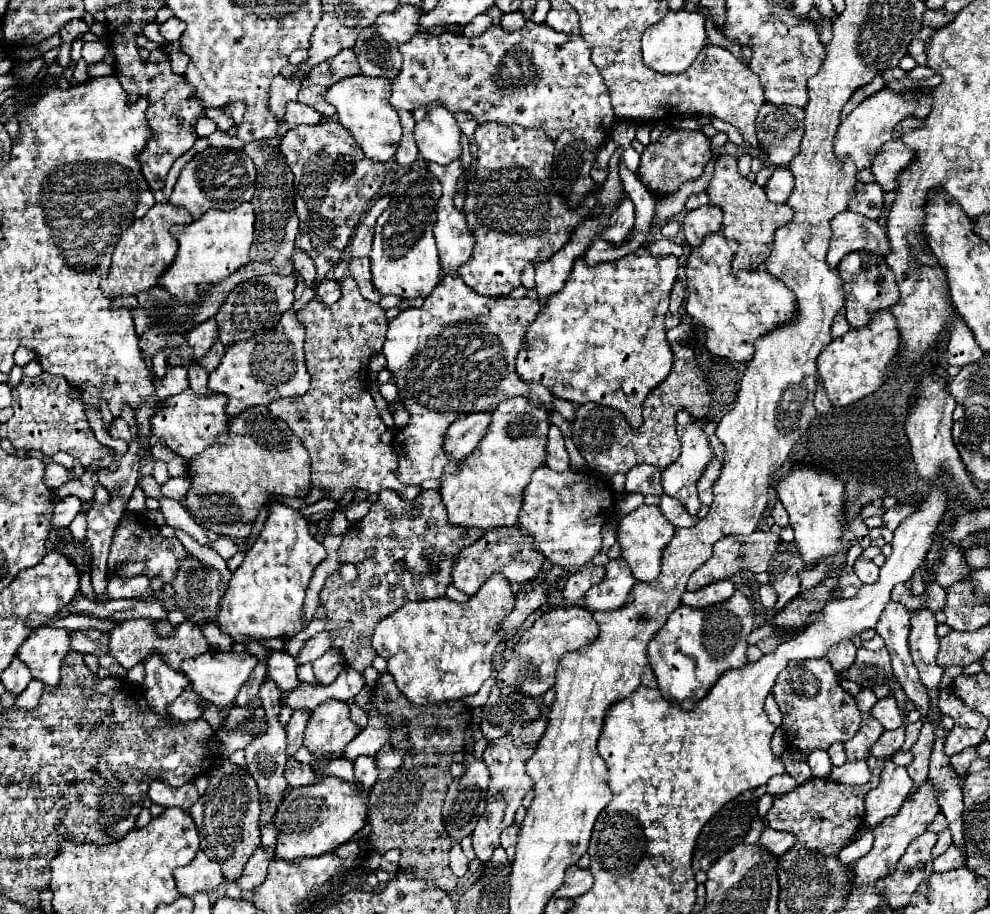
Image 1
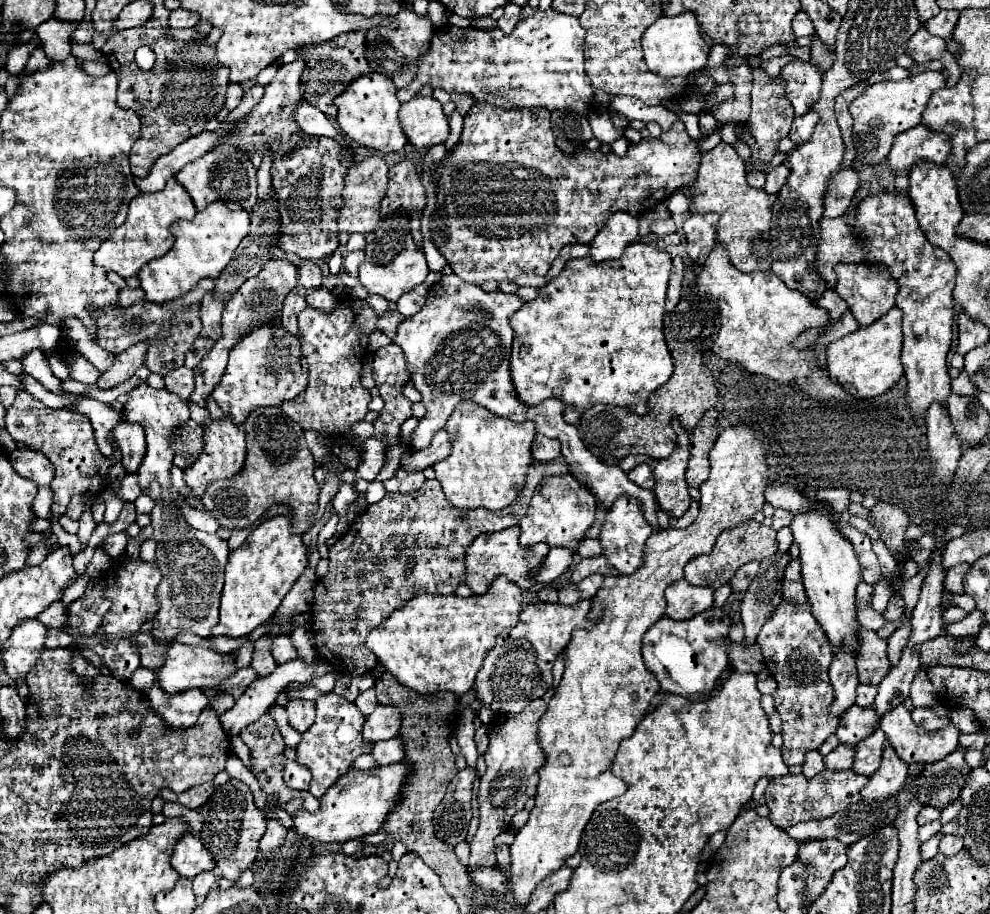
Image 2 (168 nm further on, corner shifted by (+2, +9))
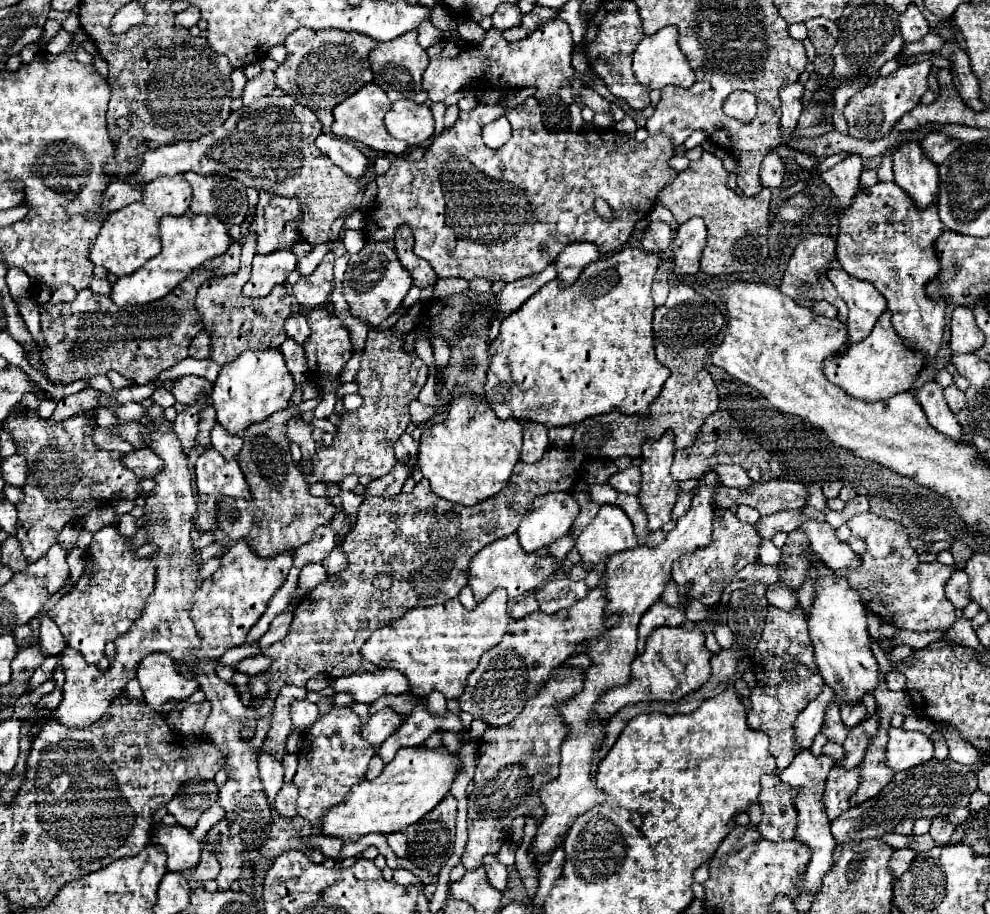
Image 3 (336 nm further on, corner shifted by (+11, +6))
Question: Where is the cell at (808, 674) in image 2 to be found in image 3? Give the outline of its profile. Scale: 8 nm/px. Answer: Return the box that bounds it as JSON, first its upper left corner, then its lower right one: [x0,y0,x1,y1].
[748,606,824,772]

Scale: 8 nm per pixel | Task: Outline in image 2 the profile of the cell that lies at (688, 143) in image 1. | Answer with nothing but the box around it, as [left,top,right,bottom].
[431,103,701,285]

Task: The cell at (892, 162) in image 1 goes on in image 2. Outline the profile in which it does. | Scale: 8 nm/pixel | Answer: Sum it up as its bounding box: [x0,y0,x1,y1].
[889,125,951,175]

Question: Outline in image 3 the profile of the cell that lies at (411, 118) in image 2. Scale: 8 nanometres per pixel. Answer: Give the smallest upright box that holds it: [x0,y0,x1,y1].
[386,100,434,146]

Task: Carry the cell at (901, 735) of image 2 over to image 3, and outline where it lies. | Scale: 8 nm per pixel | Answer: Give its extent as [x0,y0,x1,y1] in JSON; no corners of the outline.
[886,728,934,772]

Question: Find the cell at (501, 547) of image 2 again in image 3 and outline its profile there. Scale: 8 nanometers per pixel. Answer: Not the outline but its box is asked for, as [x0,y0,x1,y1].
[468,534,560,602]

